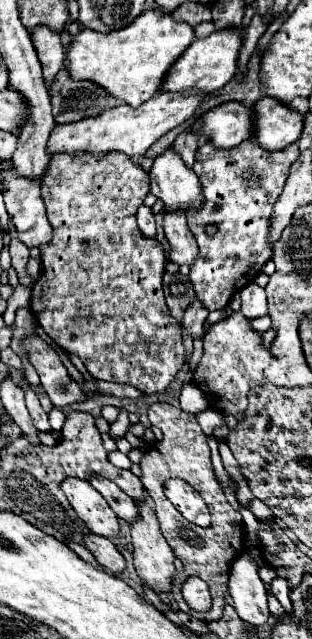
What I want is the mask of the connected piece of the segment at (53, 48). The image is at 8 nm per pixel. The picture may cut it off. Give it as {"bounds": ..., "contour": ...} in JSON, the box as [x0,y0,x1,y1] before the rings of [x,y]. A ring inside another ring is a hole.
{"bounds":[32,27,66,87],"contour":[[[38,27],[32,31],[32,41],[44,69],[46,87],[50,87],[54,83],[56,73],[64,67],[64,57],[66,57],[66,51],[60,43],[60,35],[46,27]]]}

